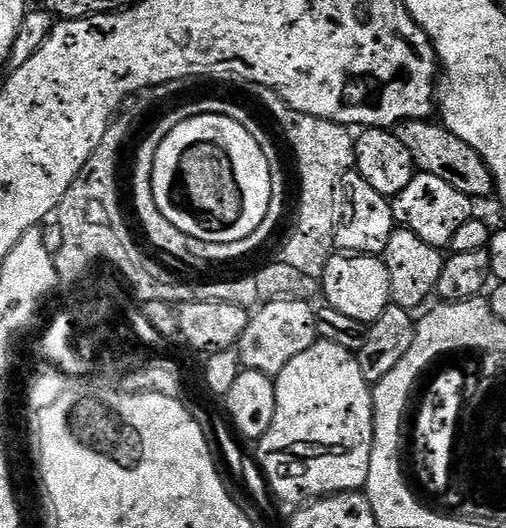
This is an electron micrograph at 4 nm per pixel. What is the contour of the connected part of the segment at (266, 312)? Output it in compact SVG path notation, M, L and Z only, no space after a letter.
M298 300L265 302L249 317L246 330L240 337L240 365L246 370L275 376L286 368L286 364L290 364L290 360L294 360L294 356L306 352L306 348L313 346L317 340L316 310L309 303Z

